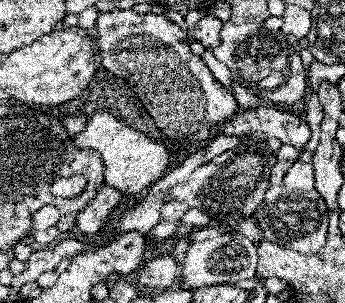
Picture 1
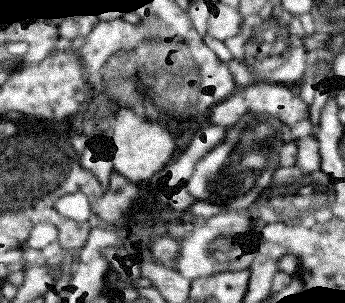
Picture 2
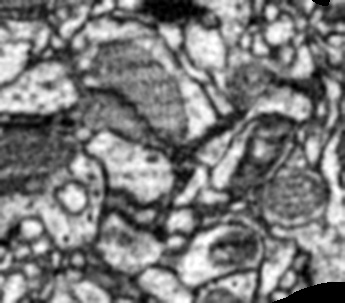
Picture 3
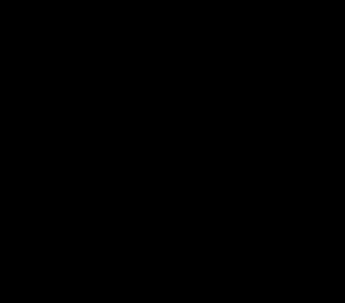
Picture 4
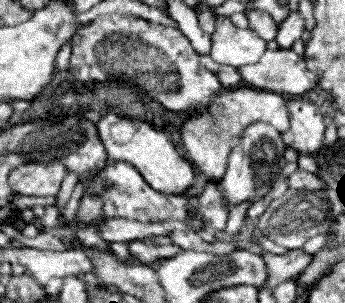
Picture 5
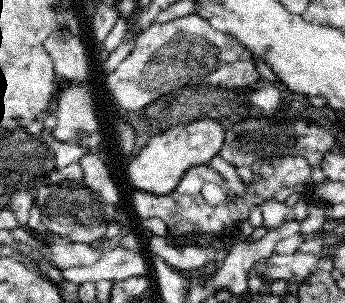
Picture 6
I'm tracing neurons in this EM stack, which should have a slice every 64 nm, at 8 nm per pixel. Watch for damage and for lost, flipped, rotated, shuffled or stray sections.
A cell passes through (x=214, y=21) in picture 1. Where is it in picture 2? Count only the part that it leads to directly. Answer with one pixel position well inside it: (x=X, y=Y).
(x=223, y=23)

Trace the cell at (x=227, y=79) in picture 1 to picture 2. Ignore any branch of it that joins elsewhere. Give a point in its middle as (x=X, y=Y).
(x=219, y=48)

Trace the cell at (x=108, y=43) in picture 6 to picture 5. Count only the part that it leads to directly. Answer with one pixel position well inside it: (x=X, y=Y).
(x=206, y=16)

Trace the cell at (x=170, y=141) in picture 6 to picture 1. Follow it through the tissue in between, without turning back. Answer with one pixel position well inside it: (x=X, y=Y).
(x=135, y=163)

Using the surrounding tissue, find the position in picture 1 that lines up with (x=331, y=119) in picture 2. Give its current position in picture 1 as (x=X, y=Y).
(x=330, y=138)

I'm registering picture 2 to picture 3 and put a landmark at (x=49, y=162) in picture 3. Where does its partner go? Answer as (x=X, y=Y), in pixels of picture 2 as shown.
(x=56, y=174)

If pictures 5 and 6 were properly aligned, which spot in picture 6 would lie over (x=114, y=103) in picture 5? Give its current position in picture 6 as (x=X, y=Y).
(x=204, y=108)

